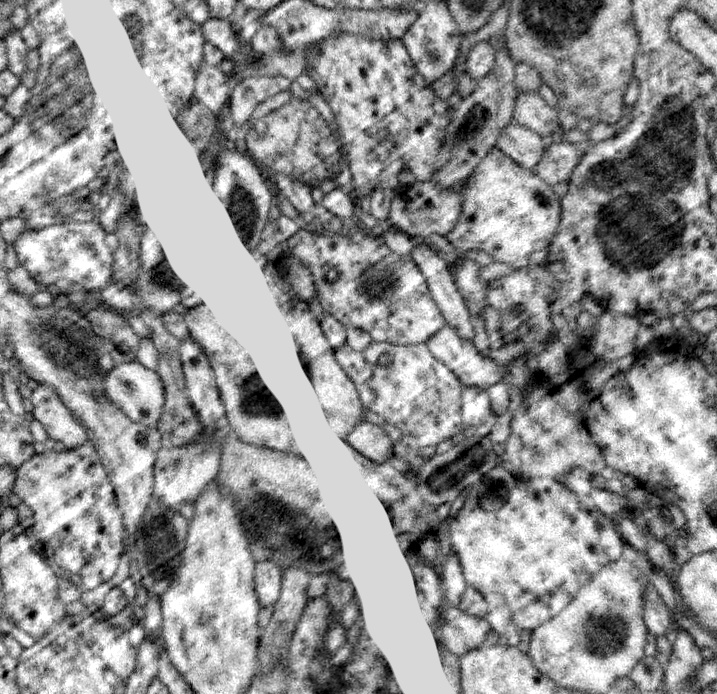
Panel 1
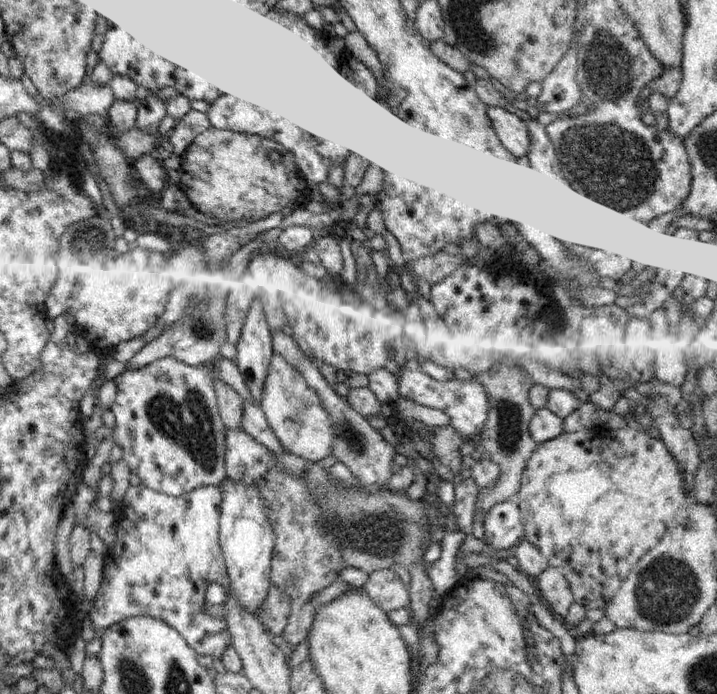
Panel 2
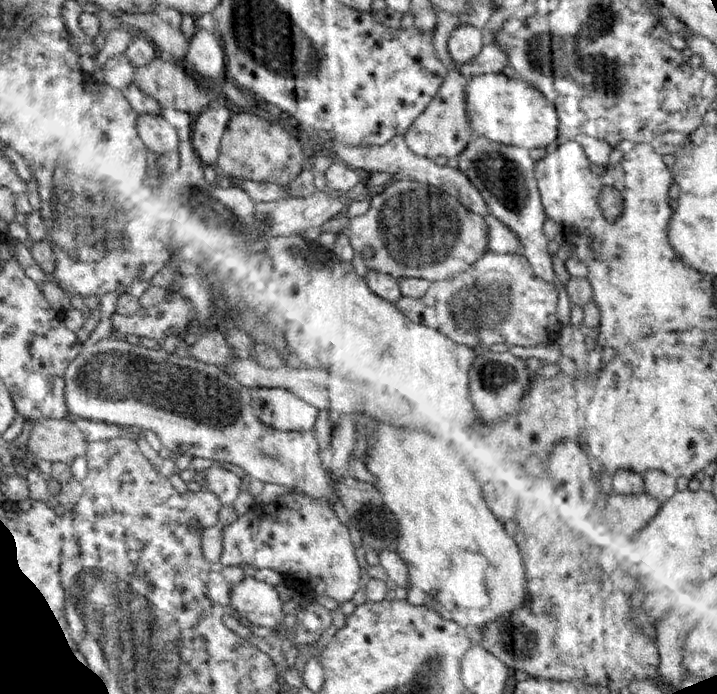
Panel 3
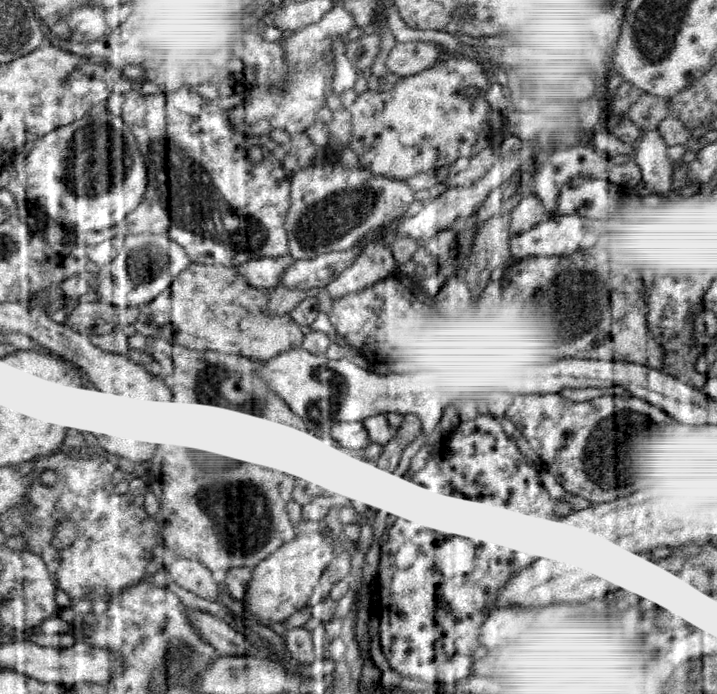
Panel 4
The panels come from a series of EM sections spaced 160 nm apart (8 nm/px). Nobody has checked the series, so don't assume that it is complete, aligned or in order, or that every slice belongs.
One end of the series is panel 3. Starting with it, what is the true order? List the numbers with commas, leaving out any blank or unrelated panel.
3, 1, 2, 4

